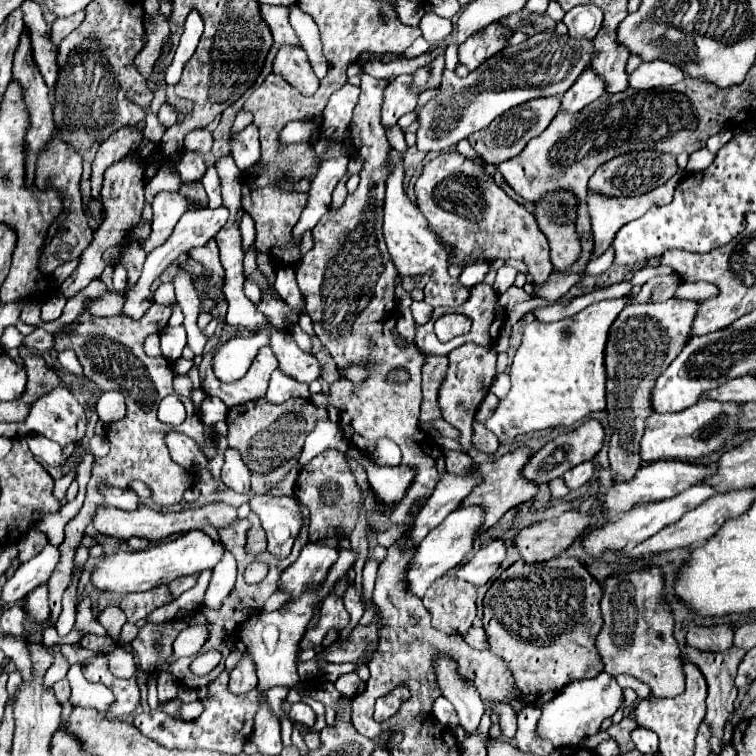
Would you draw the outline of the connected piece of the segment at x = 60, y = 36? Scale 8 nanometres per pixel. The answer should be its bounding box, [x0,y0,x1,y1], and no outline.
[50,12,84,46]

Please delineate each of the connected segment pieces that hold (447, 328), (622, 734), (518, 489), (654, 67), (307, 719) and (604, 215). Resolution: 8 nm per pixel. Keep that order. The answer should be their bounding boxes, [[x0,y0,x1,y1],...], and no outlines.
[[436,314,472,342],[608,718,636,754],[462,446,538,530],[630,60,688,90],[290,702,316,726],[588,176,678,260]]

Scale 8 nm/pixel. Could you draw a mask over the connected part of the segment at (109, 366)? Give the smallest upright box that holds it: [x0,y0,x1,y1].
[48,298,204,618]

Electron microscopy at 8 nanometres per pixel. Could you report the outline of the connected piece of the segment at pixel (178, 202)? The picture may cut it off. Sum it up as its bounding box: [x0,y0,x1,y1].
[142,192,188,252]

